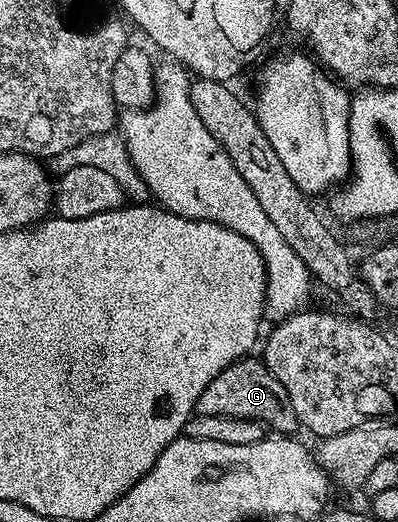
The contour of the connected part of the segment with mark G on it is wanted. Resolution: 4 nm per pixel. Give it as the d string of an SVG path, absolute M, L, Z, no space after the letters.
M247 355L241 361L234 361L224 367L224 371L220 371L220 375L216 375L216 379L212 379L208 387L204 387L204 395L200 395L196 413L199 417L257 421L267 430L275 429L273 432L278 435L293 434L293 429L300 425L296 411L288 399L288 391L284 391L280 379L276 379L276 375L268 371L265 361L254 355Z

